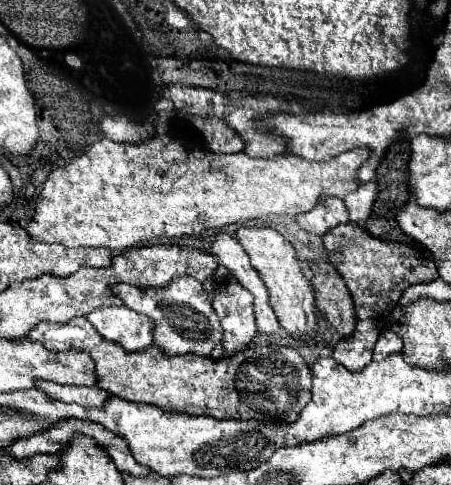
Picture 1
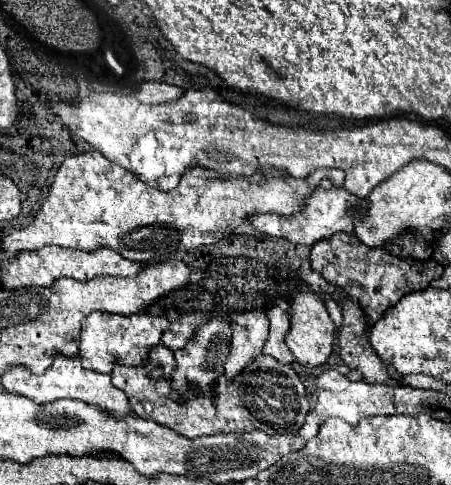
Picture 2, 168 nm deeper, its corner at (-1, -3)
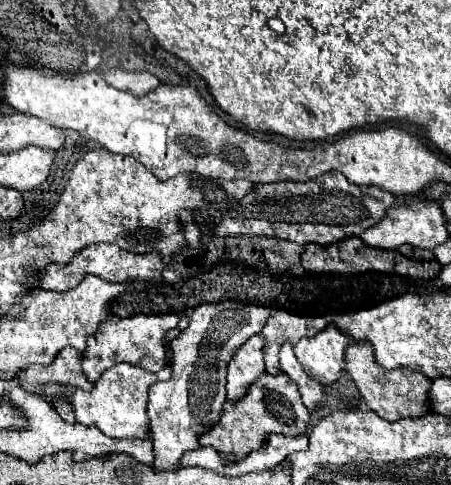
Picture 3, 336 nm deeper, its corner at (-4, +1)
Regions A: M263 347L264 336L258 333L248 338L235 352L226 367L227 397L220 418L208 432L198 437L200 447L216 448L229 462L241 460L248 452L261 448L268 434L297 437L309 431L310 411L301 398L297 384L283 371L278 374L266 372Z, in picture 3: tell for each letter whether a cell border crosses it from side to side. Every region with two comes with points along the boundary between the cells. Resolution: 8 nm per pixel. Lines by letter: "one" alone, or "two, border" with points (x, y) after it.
A: two, border (265, 370), (246, 388), (240, 397), (236, 400), (226, 400)

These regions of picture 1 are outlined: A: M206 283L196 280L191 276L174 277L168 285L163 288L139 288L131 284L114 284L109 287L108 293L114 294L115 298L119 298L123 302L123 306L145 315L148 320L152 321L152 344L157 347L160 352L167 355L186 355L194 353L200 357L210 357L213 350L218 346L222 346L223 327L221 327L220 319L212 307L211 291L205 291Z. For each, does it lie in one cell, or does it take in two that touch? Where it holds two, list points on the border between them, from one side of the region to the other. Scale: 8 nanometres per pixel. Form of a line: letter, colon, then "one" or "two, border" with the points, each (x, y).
A: one

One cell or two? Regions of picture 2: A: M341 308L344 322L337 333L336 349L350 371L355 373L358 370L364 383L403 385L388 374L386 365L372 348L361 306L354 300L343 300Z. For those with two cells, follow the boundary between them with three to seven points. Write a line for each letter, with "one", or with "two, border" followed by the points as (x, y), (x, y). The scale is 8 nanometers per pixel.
A: one

